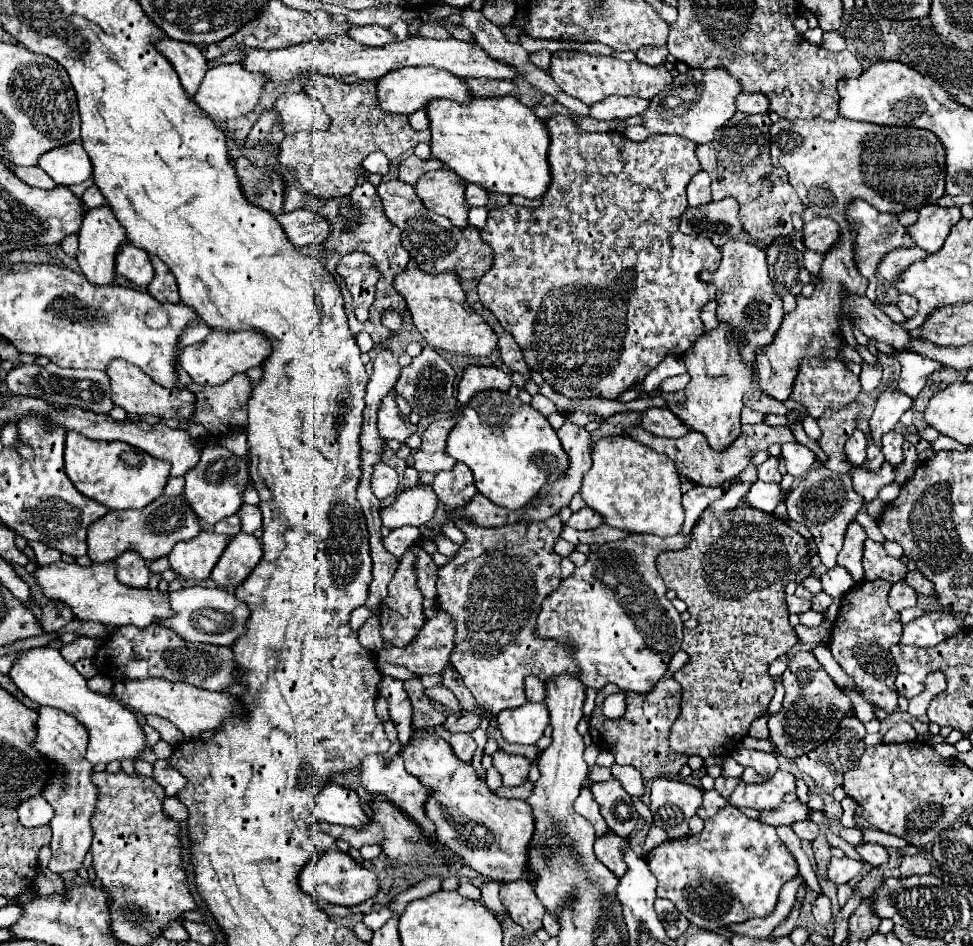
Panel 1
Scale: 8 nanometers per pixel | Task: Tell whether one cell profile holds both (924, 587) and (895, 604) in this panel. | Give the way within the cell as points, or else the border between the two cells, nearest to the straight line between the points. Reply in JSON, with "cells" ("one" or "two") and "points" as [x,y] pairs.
{"cells":"two","points":[[904,581],[906,584],[908,584],[908,586],[914,588],[914,590],[919,595]]}

